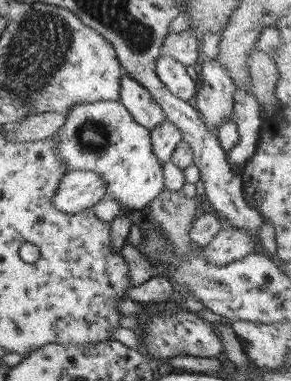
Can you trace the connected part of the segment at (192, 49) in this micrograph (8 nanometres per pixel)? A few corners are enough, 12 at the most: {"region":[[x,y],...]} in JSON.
{"region":[[192,29],[168,33],[159,54],[184,66],[200,62],[199,37]]}

